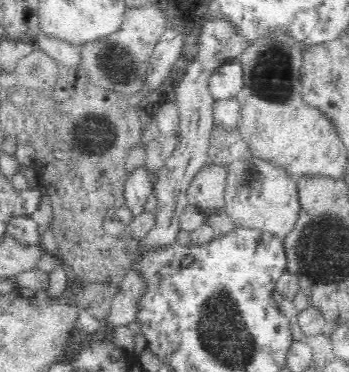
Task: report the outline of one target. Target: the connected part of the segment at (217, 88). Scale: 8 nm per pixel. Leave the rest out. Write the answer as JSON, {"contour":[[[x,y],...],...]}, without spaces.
{"contour":[[[239,56],[222,63],[209,80],[213,98],[215,100],[235,98],[244,88],[243,76],[243,65]]]}

